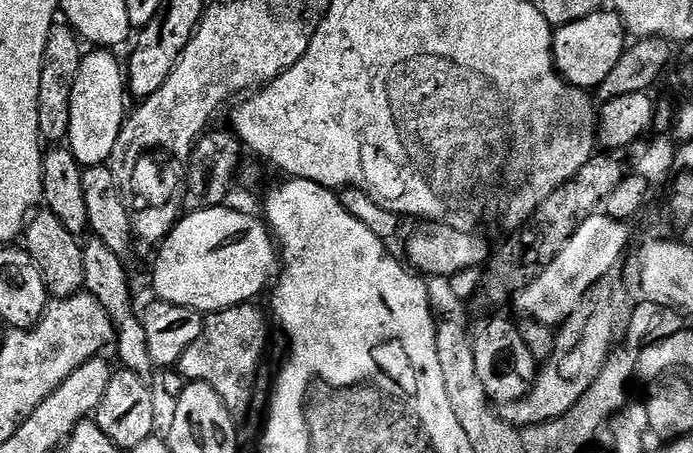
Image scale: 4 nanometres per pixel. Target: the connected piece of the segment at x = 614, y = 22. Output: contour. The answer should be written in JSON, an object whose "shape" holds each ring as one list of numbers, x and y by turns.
{"shape":[[619,11,588,12,569,24,557,27,552,34,552,58,565,77,585,90,599,89,626,49,626,25]]}

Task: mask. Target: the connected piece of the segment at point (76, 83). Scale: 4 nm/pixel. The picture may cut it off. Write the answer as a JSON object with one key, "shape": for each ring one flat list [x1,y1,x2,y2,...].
{"shape":[[92,50,76,65,68,94,67,147,81,165,101,163,109,155,109,145,115,141,126,117,126,76,122,64,108,50]]}

